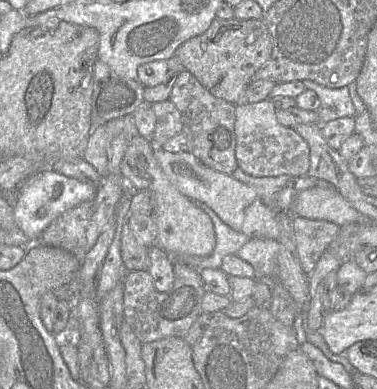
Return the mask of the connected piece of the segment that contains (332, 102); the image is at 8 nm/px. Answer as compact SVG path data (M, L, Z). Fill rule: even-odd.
M311 80L302 82L307 89L313 90L319 97L320 106L317 114L320 125L338 118L356 116L348 86L331 89Z

